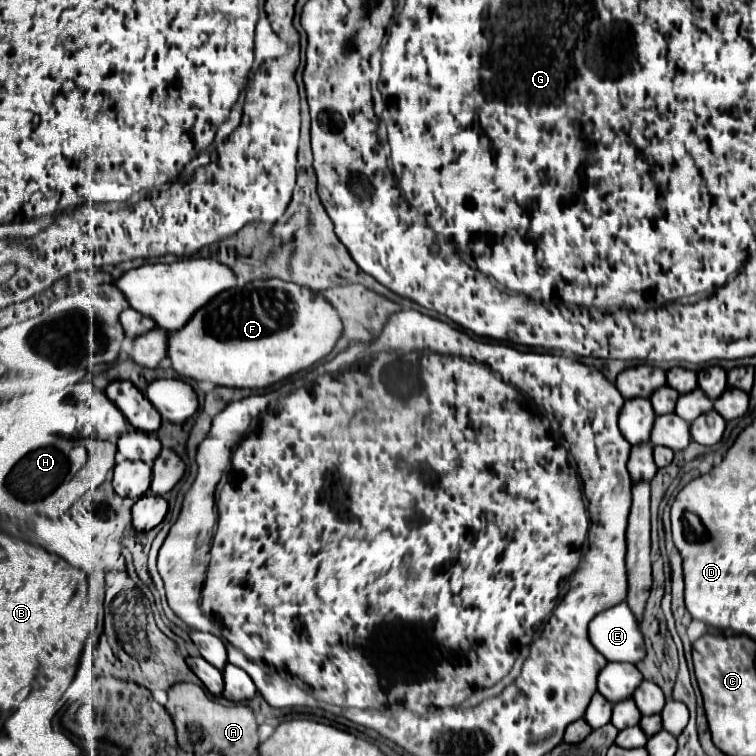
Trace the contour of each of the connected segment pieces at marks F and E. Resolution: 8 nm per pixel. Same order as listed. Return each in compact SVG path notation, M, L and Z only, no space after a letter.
M278 278L256 280L244 288L220 292L214 300L202 306L186 326L170 332L168 358L172 362L172 370L182 378L192 378L198 382L208 380L216 386L230 388L266 388L324 358L334 348L340 332L342 322L338 312L320 294Z
M620 602L590 622L588 636L592 646L608 662L640 662L644 658L644 636L634 612Z

